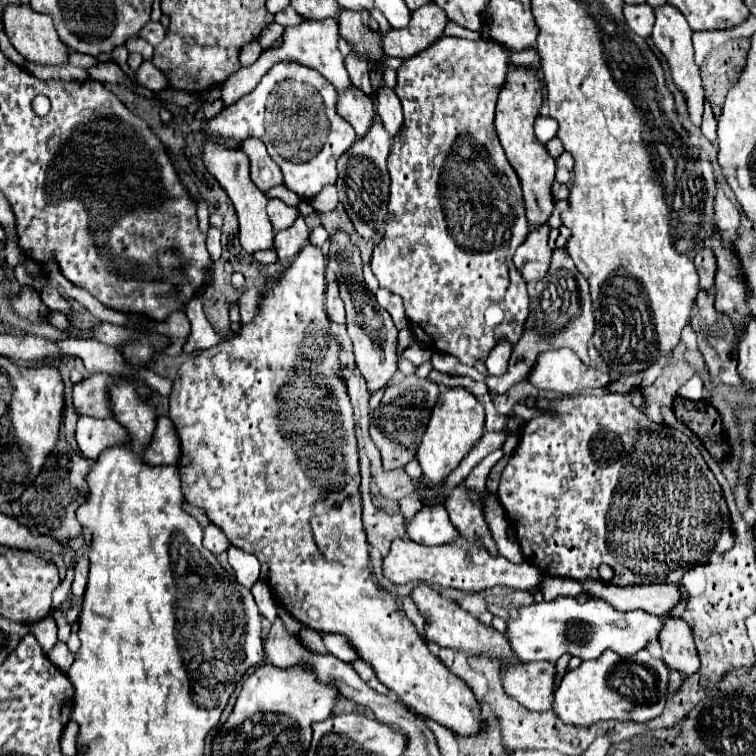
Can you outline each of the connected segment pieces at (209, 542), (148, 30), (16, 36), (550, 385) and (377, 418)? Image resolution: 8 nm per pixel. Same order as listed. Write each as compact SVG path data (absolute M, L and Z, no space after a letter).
M208 524L208 526L204 528L204 546L206 546L212 554L222 554L222 552L228 550L230 542L228 542L228 538L222 534L220 528L216 528L214 524Z
M148 22L148 24L140 30L140 34L138 34L138 36L142 36L144 40L148 40L152 46L158 46L158 44L164 40L166 30L162 28L162 24L160 24L160 22Z
M20 4L20 6L6 6L2 22L4 22L6 36L10 38L12 46L18 50L18 54L26 62L36 62L42 66L66 66L68 64L68 48L56 36L56 28L50 16L38 14L30 6Z
M564 348L540 354L528 382L540 390L554 390L564 396L576 396L592 388L610 384L608 374L580 364L578 356Z
M416 376L398 378L392 382L392 386L384 388L382 402L374 410L370 420L370 436L382 454L382 464L386 470L404 468L416 456L416 448L422 440L422 434L426 432L432 414L430 410L438 402L438 396L440 396L440 386L436 382Z

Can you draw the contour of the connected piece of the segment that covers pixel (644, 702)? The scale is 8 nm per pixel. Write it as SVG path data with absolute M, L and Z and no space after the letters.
M648 650L622 658L604 652L598 660L582 662L576 670L568 670L554 694L554 712L564 724L590 726L600 720L632 720L648 722L662 714L668 696L668 666L662 658L654 658Z

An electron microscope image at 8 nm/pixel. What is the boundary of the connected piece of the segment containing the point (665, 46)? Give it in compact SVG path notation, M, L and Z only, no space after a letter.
M670 4L658 6L656 8L656 24L654 24L654 30L652 30L650 38L652 38L654 46L658 48L658 52L664 56L664 60L668 62L674 86L682 92L682 96L686 100L688 116L690 116L692 124L696 128L700 128L702 110L704 110L704 90L702 90L702 82L700 82L700 70L698 70L698 66L694 64L694 58L692 58L694 56L694 52L692 52L692 30L690 30L686 18L676 8L672 8Z

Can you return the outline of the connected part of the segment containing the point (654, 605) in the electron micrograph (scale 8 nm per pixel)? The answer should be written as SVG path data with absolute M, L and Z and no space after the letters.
M584 580L584 592L610 602L616 610L644 610L648 614L666 616L682 600L678 584L650 584L650 586L632 586L620 588L614 584L604 584L600 580Z

